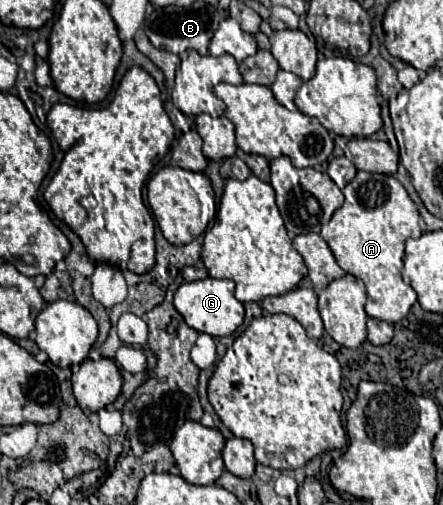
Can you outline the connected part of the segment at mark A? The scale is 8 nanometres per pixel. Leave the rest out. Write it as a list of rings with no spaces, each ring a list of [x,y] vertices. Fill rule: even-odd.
[[[357,171],[355,179],[345,185],[343,195],[345,203],[321,229],[321,237],[327,241],[339,267],[365,283],[367,315],[379,317],[387,323],[397,323],[417,301],[413,287],[405,285],[402,279],[405,239],[417,239],[423,235],[419,227],[421,217],[417,205],[393,175],[369,171]]]

